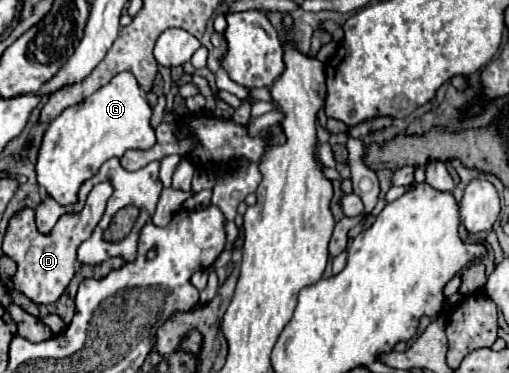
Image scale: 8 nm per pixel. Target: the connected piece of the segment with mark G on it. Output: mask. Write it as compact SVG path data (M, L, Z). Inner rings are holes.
M131 72L117 74L109 84L91 94L91 98L63 110L49 122L35 164L39 188L61 206L75 204L81 184L97 174L103 162L115 156L121 158L127 150L145 150L155 144L151 114L153 110L135 76Z

